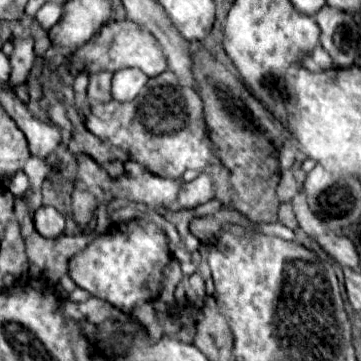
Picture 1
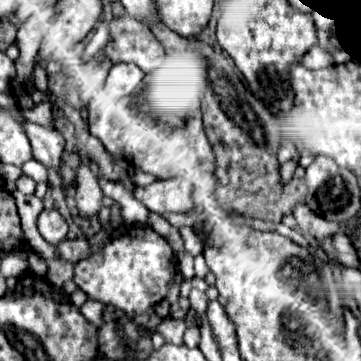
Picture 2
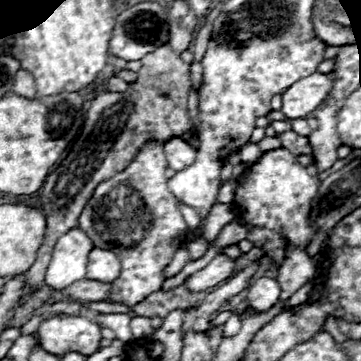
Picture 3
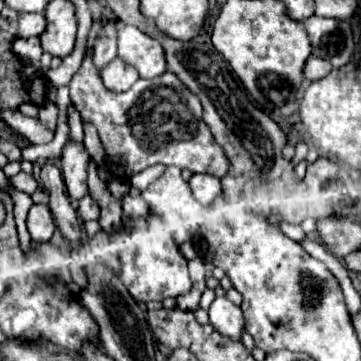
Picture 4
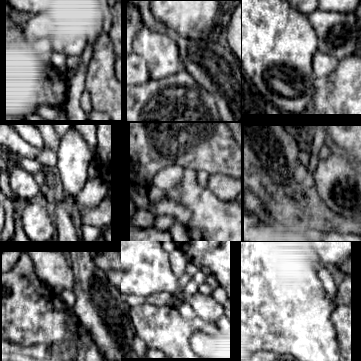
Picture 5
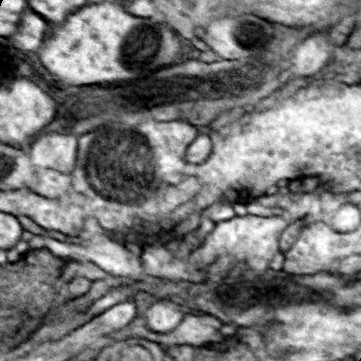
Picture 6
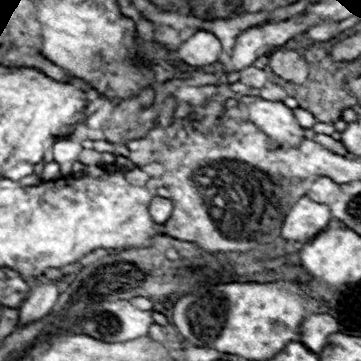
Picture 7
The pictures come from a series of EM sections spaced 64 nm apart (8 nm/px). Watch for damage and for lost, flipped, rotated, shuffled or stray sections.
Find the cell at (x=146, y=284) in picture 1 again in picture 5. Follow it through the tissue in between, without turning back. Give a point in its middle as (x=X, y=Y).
(x=141, y=267)

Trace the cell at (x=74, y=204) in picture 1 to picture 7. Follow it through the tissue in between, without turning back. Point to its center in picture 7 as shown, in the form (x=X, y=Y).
(x=282, y=128)

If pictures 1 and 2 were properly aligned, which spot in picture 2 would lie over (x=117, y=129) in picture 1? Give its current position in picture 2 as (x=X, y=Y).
(x=123, y=130)

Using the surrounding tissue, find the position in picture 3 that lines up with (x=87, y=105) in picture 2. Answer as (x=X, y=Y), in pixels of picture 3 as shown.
(x=140, y=299)

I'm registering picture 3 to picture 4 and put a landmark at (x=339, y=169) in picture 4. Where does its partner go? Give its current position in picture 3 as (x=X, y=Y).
(x=113, y=29)

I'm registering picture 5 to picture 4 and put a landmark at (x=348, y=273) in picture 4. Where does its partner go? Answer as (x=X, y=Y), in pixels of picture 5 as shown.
(x=331, y=275)

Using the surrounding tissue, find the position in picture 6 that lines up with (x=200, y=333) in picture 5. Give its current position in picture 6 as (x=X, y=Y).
(x=336, y=217)

